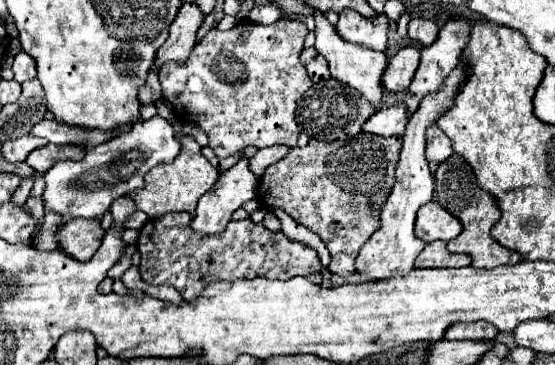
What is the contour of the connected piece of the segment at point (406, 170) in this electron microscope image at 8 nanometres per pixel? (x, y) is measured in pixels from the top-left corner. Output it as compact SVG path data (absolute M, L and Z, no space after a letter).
M455 69L449 73L449 79L445 79L445 87L437 91L437 95L429 95L425 103L413 113L413 119L409 119L407 129L403 133L403 149L401 159L397 163L395 171L395 185L391 189L391 195L381 211L381 227L375 231L375 235L361 247L357 255L357 271L363 271L369 275L371 281L385 279L389 275L405 275L409 269L413 269L415 257L421 253L425 243L415 237L413 223L415 213L421 205L429 203L433 197L433 175L429 171L429 163L425 159L425 127L429 123L435 123L439 115L443 115L451 107L451 97L457 93L459 85L463 83L465 73L461 69Z

